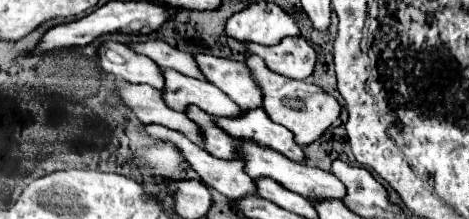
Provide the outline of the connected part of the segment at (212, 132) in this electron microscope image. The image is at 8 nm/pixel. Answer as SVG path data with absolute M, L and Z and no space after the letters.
M188 105L188 109L184 111L186 117L194 123L198 123L200 127L200 137L202 137L202 147L218 157L218 159L234 159L234 145L230 145L230 135L222 129L218 129L214 125L214 121L210 121L210 115L202 113L202 109Z

